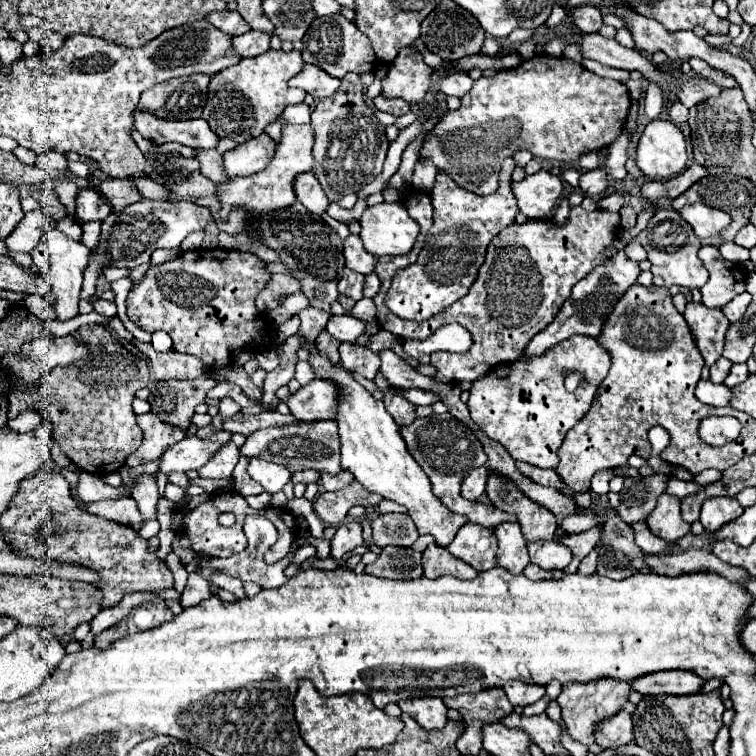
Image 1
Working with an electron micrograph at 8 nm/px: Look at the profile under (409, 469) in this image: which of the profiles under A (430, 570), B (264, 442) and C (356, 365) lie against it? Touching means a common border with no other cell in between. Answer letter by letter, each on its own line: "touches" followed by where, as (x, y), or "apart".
A: touches (439, 545)
B: touches (339, 442)
C: touches (343, 366)

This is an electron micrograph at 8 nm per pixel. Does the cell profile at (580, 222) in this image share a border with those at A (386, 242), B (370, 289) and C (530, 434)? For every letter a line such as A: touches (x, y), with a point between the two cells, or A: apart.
A: touches (416, 237)
B: touches (380, 284)
C: touches (494, 367)

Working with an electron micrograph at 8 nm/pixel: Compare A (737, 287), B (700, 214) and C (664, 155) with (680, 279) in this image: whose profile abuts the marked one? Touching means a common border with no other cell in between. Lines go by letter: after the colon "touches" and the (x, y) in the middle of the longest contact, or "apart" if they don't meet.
A: touches (704, 266)
B: touches (689, 225)
C: apart

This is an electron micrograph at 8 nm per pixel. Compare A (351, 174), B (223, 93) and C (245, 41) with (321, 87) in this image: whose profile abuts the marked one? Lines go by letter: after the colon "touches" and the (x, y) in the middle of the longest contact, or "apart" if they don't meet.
A: touches (332, 93)
B: touches (293, 77)
C: apart

